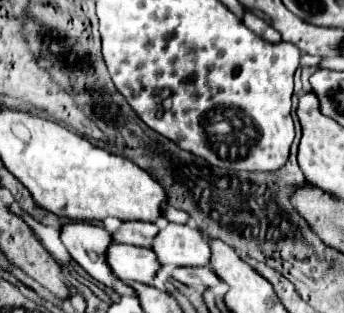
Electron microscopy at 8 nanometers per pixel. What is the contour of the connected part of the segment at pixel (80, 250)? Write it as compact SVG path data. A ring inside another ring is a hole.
M76 221L60 229L60 239L70 257L96 281L112 287L120 295L132 295L134 291L120 279L116 279L106 265L106 249L110 245L110 233L94 223Z

